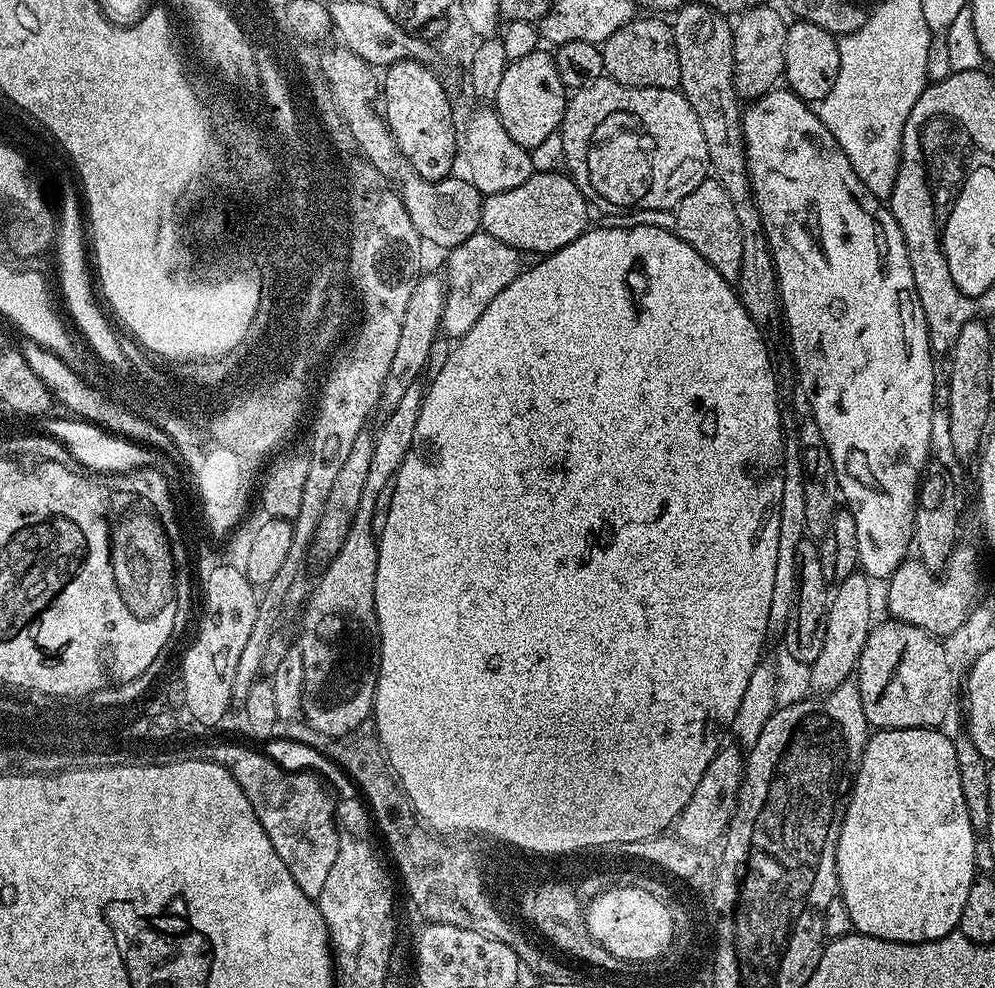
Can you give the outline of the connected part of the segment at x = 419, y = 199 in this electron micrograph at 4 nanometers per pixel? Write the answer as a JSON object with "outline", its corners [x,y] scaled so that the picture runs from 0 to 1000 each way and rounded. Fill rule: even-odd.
{"outline":[[[415,170],[410,178],[414,184],[406,184],[404,198],[408,198],[407,209],[409,216],[412,217],[412,225],[416,225],[416,233],[420,233],[427,248],[435,247],[438,251],[453,253],[468,245],[468,241],[483,234],[482,222],[486,198],[480,191],[469,184],[463,185],[453,180],[438,182],[438,188],[426,188],[424,179]],[[420,179],[422,188],[418,188]]]}

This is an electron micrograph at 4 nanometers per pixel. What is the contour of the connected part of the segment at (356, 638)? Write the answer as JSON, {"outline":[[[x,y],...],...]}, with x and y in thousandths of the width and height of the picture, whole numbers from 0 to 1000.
{"outline":[[[415,391],[404,399],[400,411],[385,422],[386,430],[377,434],[376,460],[358,523],[354,525],[344,557],[329,568],[326,580],[306,617],[306,637],[302,640],[301,667],[306,669],[305,728],[318,741],[329,747],[346,745],[373,726],[380,679],[380,626],[376,613],[376,589],[380,581],[379,539],[374,533],[380,500],[395,489],[412,451],[416,447],[416,431],[424,415],[427,394]]]}

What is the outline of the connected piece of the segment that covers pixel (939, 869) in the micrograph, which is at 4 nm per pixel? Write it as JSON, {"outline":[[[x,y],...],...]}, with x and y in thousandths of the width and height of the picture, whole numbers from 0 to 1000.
{"outline":[[[885,737],[873,744],[856,804],[852,808],[852,819],[848,825],[846,840],[842,844],[840,861],[842,909],[850,913],[850,921],[854,921],[856,938],[865,947],[877,947],[908,955],[926,955],[951,949],[965,938],[971,908],[975,905],[977,892],[983,887],[979,872],[979,856],[983,843],[975,836],[975,824],[971,824],[971,808],[967,808],[967,791],[963,788],[961,754],[956,744],[948,745],[947,742],[948,740],[940,737]]]}

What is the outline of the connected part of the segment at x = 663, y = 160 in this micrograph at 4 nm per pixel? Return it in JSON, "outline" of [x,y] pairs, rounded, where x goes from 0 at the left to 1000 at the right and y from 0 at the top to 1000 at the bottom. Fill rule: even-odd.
{"outline":[[[600,79],[580,88],[574,94],[571,108],[567,111],[567,122],[564,123],[561,135],[565,142],[567,153],[566,169],[570,177],[578,182],[579,187],[587,193],[587,199],[592,203],[608,202],[615,211],[671,211],[678,212],[680,206],[693,196],[695,190],[701,190],[706,179],[713,173],[712,157],[710,156],[710,140],[706,137],[706,127],[702,123],[702,115],[689,103],[687,96],[677,89],[634,89],[614,79]]]}

